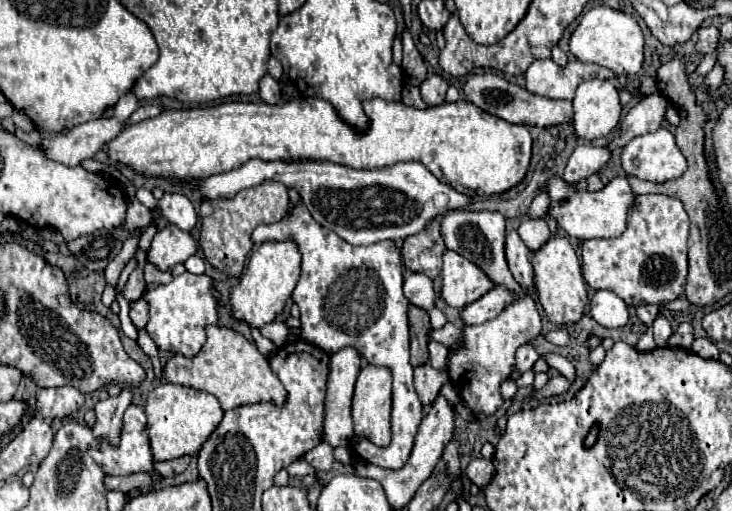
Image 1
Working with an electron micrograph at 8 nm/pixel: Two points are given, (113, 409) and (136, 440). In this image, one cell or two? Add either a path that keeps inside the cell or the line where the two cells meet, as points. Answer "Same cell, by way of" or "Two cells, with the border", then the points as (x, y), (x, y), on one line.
Two cells, with the border (99, 441), (106, 441), (108, 442), (108, 444), (111, 444), (115, 447), (119, 446), (123, 428), (123, 417), (125, 411), (131, 405)

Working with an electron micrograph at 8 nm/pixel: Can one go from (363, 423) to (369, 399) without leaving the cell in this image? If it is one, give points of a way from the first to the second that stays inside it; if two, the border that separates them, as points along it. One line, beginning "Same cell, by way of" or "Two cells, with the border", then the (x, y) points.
Same cell, by way of (367, 411)

